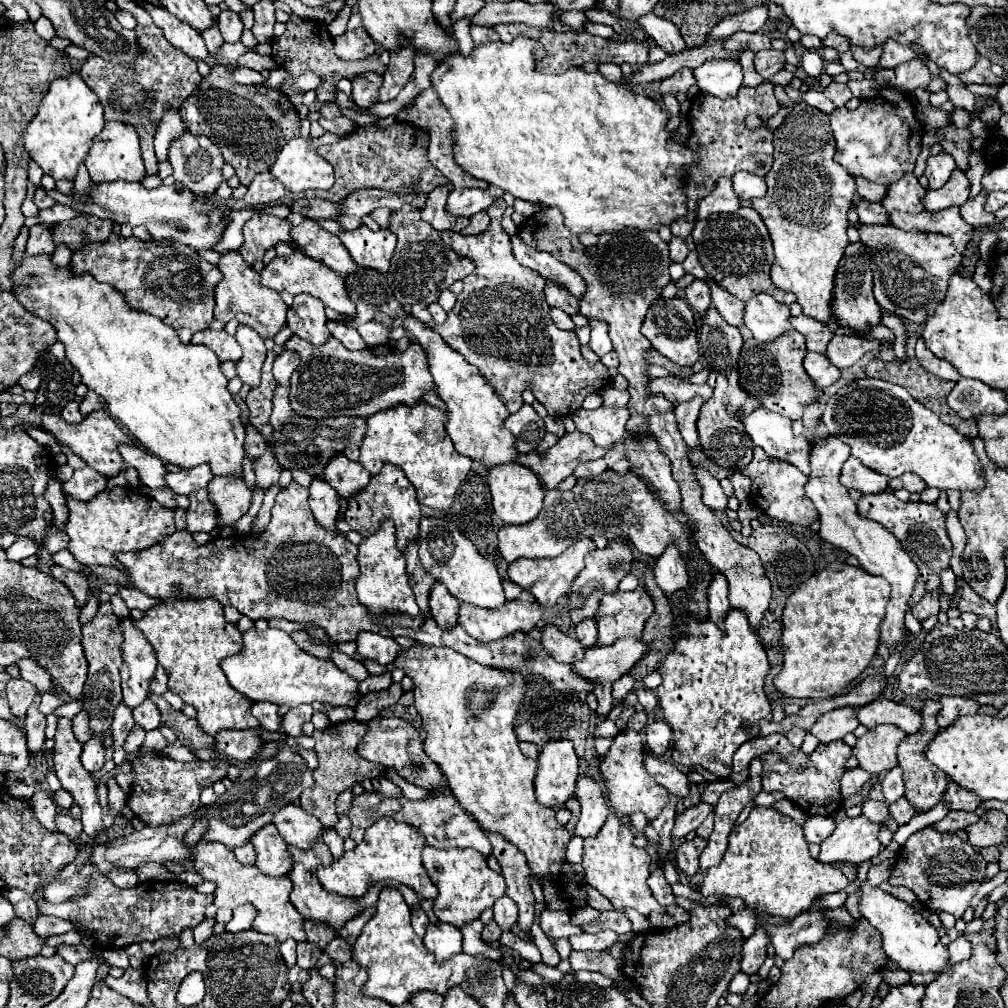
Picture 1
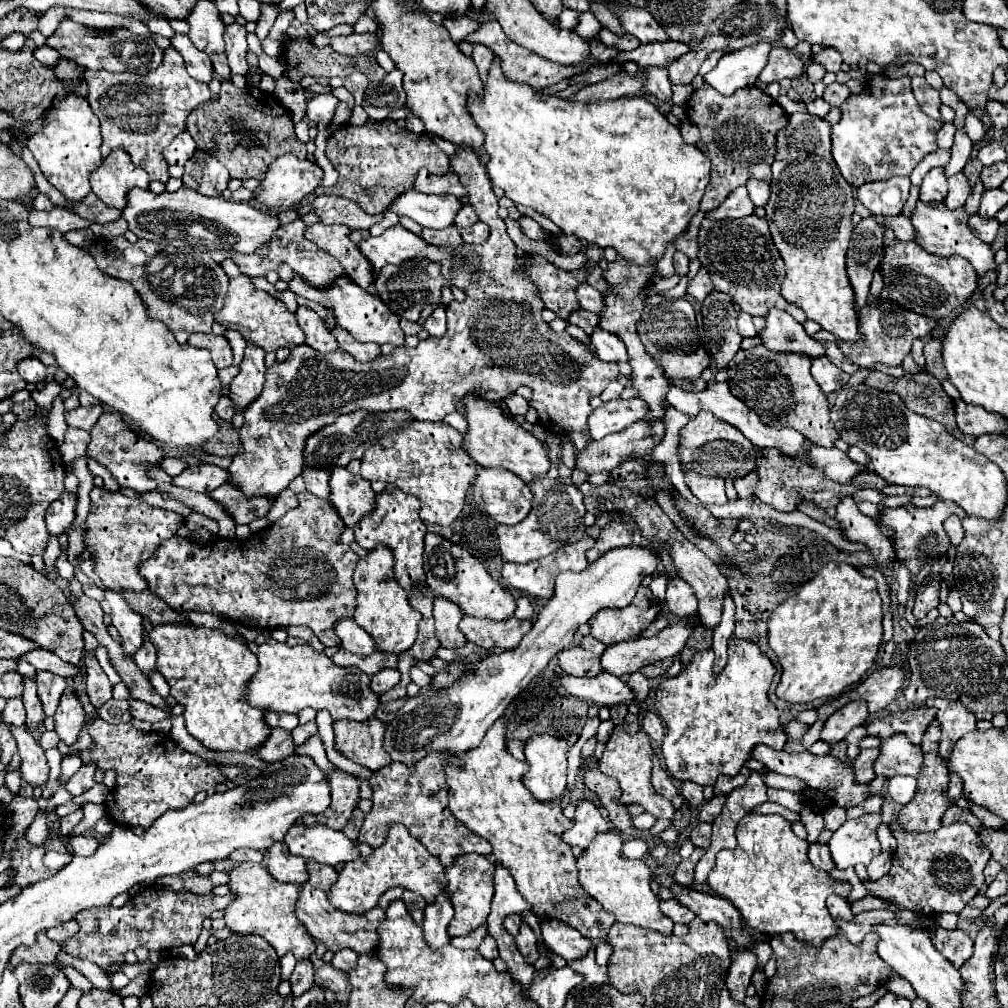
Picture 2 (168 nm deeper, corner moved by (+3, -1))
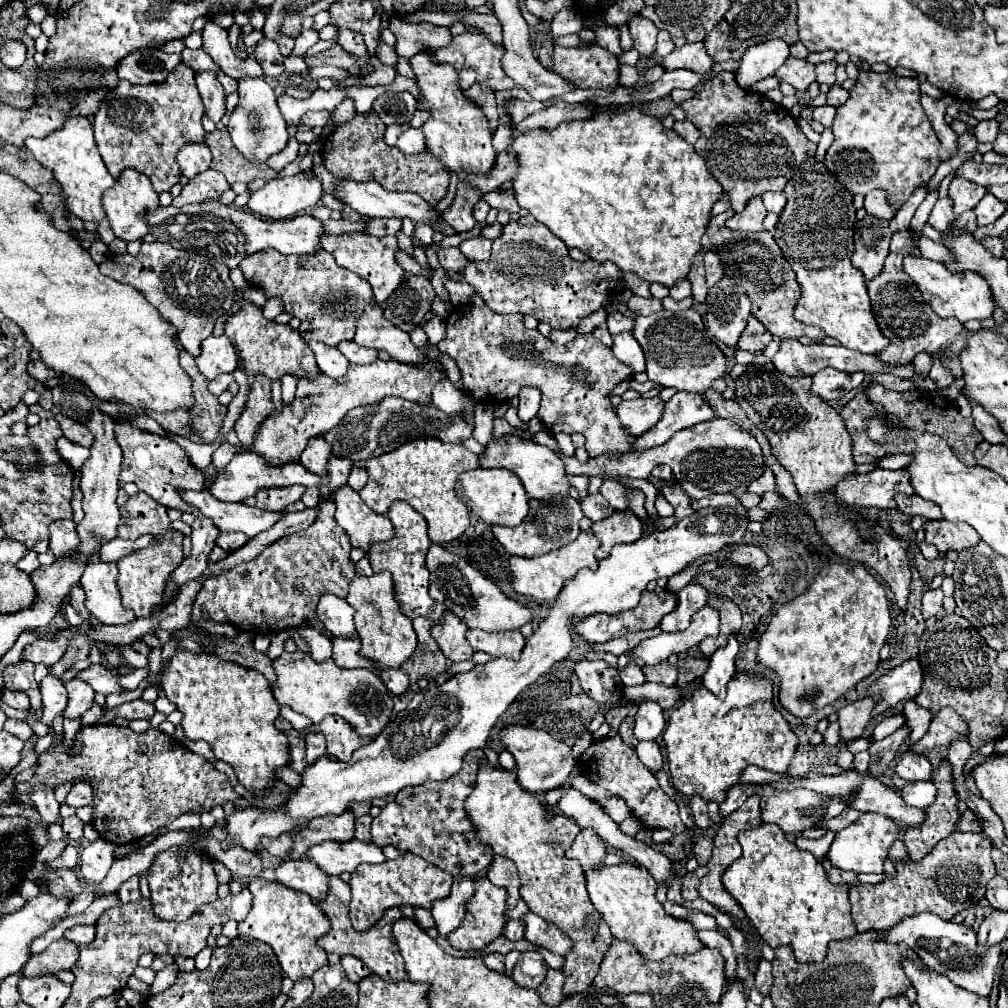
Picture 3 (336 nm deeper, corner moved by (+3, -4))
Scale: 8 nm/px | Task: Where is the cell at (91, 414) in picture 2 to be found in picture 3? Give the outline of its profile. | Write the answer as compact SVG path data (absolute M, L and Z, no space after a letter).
M57 413L55 419L59 421L59 427L61 427L63 435L65 435L69 441L73 441L73 443L77 443L77 445L81 445L81 447L91 447L91 445L93 445L95 437L93 437L93 433L89 431L87 425L81 425L79 421L73 421L73 419L69 419L69 417L63 417L61 413Z

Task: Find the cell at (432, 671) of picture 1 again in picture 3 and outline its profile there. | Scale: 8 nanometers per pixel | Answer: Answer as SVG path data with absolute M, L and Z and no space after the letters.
M487 759L481 761L475 789L465 799L465 813L477 829L477 839L489 843L497 855L503 855L517 865L521 877L521 899L529 909L545 921L555 923L573 939L573 949L565 955L563 965L567 975L565 993L573 995L589 989L613 935L587 895L581 863L565 857L573 837L579 833L577 823L565 815L553 815L547 819L545 805L517 785L515 771L507 771L499 765L493 767Z

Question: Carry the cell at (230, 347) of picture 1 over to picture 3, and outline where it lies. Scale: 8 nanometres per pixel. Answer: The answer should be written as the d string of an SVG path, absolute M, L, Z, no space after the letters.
M225 335L207 337L201 343L201 353L195 357L195 365L207 379L213 379L221 373L233 373L237 361L239 357Z

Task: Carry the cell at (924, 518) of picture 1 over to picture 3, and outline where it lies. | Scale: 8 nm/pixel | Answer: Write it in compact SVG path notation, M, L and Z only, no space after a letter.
M935 519L927 521L923 529L925 529L925 541L933 543L941 553L949 549L961 551L979 541L977 531L967 523L951 523L947 519Z

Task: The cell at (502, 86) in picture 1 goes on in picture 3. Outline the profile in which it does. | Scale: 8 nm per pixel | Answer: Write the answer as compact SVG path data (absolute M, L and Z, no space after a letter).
M505 99L503 107L507 113L505 121L499 121L497 131L493 133L493 147L497 153L507 151L509 147L515 151L517 155L517 171L513 177L513 193L515 199L519 203L519 207L529 209L529 213L541 221L543 225L549 227L549 231L553 235L557 235L567 247L577 247L583 253L587 253L591 259L595 261L613 261L621 271L631 271L635 275L639 275L641 279L653 283L663 283L667 287L671 287L677 279L687 277L689 269L691 269L691 259L697 251L703 251L701 247L701 237L705 233L707 221L709 221L709 211L713 207L713 203L721 197L721 185L713 179L713 175L707 171L705 167L705 159L699 157L699 153L693 149L693 145L689 145L687 141L683 141L681 137L677 137L677 133L673 129L665 131L665 127L661 125L659 119L635 109L635 107L617 107L617 109L605 109L601 113L595 113L593 117L585 119L585 121L565 121L561 125L557 125L555 129L531 129L531 131L523 131L513 139L513 117L509 113L509 107L513 105L513 99Z

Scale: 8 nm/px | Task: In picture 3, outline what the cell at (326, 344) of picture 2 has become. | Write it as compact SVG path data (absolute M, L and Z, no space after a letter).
M309 341L309 347L315 353L317 365L323 373L327 373L331 377L343 377L345 375L349 361L345 361L345 357L341 357L341 353L337 353L337 347L329 347L321 341Z

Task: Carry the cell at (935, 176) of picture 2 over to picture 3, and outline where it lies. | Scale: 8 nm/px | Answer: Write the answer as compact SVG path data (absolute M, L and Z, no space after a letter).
M949 197L937 199L931 215L929 215L929 225L933 225L937 231L945 231L951 227L951 223L955 221L953 215L953 201L949 201Z

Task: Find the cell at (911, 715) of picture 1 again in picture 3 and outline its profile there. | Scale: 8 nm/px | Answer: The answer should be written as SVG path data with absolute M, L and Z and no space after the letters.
M943 707L933 713L931 725L925 737L909 745L909 749L927 757L929 763L935 767L935 765L941 765L941 761L947 757L949 743L959 735L967 735L965 721L961 721L961 717L953 709Z

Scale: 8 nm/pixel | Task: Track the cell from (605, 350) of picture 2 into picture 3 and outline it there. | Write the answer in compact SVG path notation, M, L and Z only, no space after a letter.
M631 331L613 335L611 351L613 351L613 355L615 355L621 363L629 365L635 373L639 373L639 371L645 369L645 357L643 357L643 351L641 351L641 347L637 345L637 339L633 337Z

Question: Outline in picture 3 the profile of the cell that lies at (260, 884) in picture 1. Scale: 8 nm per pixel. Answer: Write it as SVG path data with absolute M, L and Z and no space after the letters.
M261 877L249 881L247 889L253 893L253 907L245 921L239 923L241 935L271 945L281 963L281 969L293 981L297 981L299 977L311 977L317 969L327 965L327 953L317 947L317 937L329 931L329 921L305 893L287 889L281 883L267 881Z

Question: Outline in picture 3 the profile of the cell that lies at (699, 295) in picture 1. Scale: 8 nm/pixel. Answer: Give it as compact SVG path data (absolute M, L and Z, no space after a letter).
M713 251L705 253L705 279L707 279L707 289L711 289L721 277L723 277L721 259Z

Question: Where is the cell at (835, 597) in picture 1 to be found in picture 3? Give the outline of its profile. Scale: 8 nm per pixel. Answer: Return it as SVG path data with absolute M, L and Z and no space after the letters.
M835 563L835 565L827 565L819 571L819 575L815 577L813 585L799 597L795 597L793 601L785 603L769 621L765 633L759 639L759 649L757 649L757 657L761 663L765 663L767 667L771 667L773 671L777 671L781 685L779 685L779 703L795 717L809 717L813 715L817 709L823 709L825 705L833 703L835 699L839 699L841 695L847 693L847 689L851 689L853 685L857 685L863 677L869 677L879 663L879 651L885 645L885 639L889 635L889 627L891 627L891 615L889 615L889 607L887 607L887 595L885 589L879 585L879 581L861 565L843 565L843 563Z

